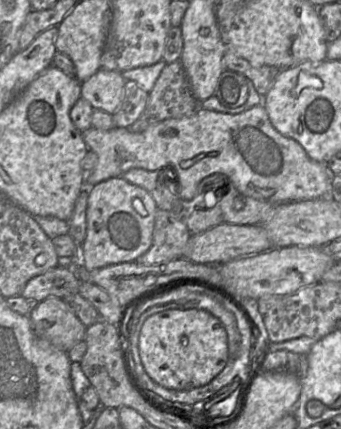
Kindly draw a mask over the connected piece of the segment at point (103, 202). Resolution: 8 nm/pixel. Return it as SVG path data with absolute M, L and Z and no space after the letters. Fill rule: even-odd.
M123 177L111 178L88 189L86 210L86 237L79 246L78 258L89 272L119 263L134 262L146 253L153 242L158 207L148 191L132 184ZM139 198L146 210L146 216L141 216L132 207L132 200Z

